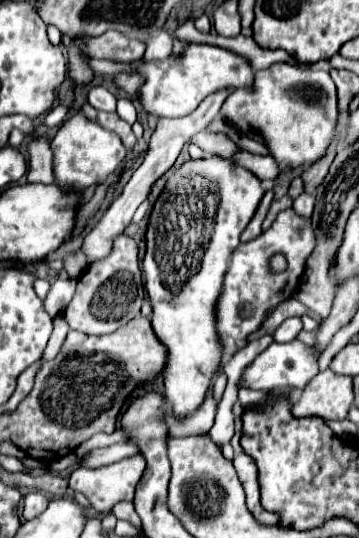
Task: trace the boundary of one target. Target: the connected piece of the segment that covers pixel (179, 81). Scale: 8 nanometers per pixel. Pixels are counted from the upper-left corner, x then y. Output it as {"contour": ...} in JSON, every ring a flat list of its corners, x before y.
{"contour":[[190,44,180,56,168,56,162,60,132,60,132,62,112,62,112,60,96,60,90,58,90,66,96,74,140,74,144,76,144,84,138,88,136,102,150,116,186,116,192,112,208,94,222,88,246,88,252,86,254,70,250,64,224,48,212,44]]}

